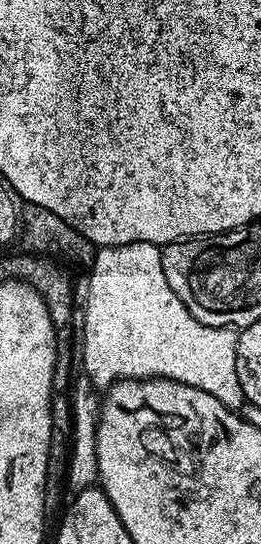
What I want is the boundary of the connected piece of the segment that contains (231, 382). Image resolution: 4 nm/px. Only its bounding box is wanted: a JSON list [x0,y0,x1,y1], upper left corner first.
[82,240,243,409]

